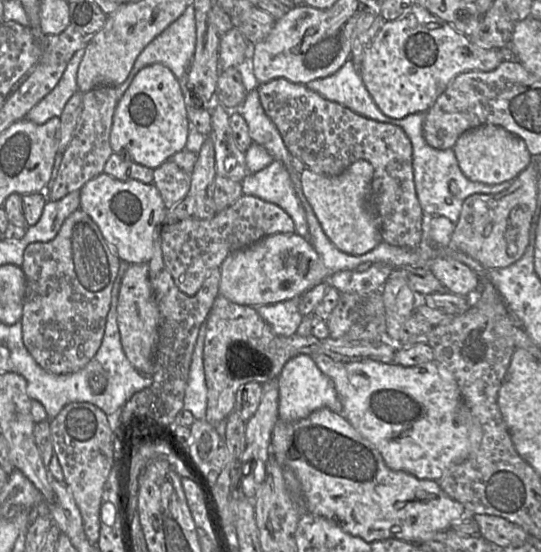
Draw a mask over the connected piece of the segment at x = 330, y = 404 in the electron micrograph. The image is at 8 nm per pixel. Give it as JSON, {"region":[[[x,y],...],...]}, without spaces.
{"region":[[[299,354],[289,359],[277,377],[279,385],[279,418],[296,421],[320,408],[342,414],[343,406],[333,381],[316,364],[312,355]]]}

